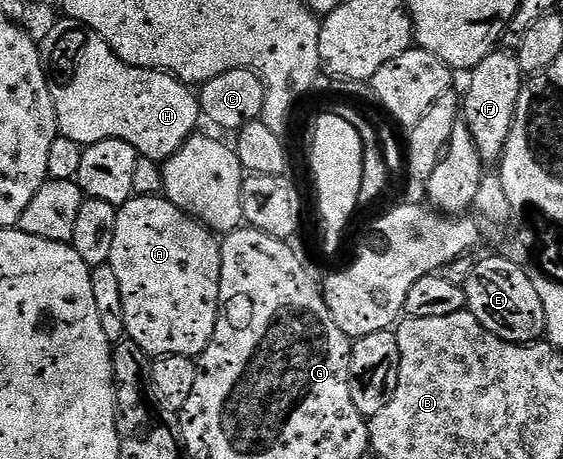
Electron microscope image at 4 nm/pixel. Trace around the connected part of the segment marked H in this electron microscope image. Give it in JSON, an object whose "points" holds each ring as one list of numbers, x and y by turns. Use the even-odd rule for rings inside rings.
{"points":[[66,17,60,20,48,31,39,47,45,64,45,76,49,78,51,99,55,99,60,136,74,140,82,147,99,143,100,140,122,140,132,145,140,156,163,163,198,132,197,124,203,121,201,102,189,85,162,69,144,69,123,63,123,59,119,59,119,55,107,47,106,41,86,24]]}

